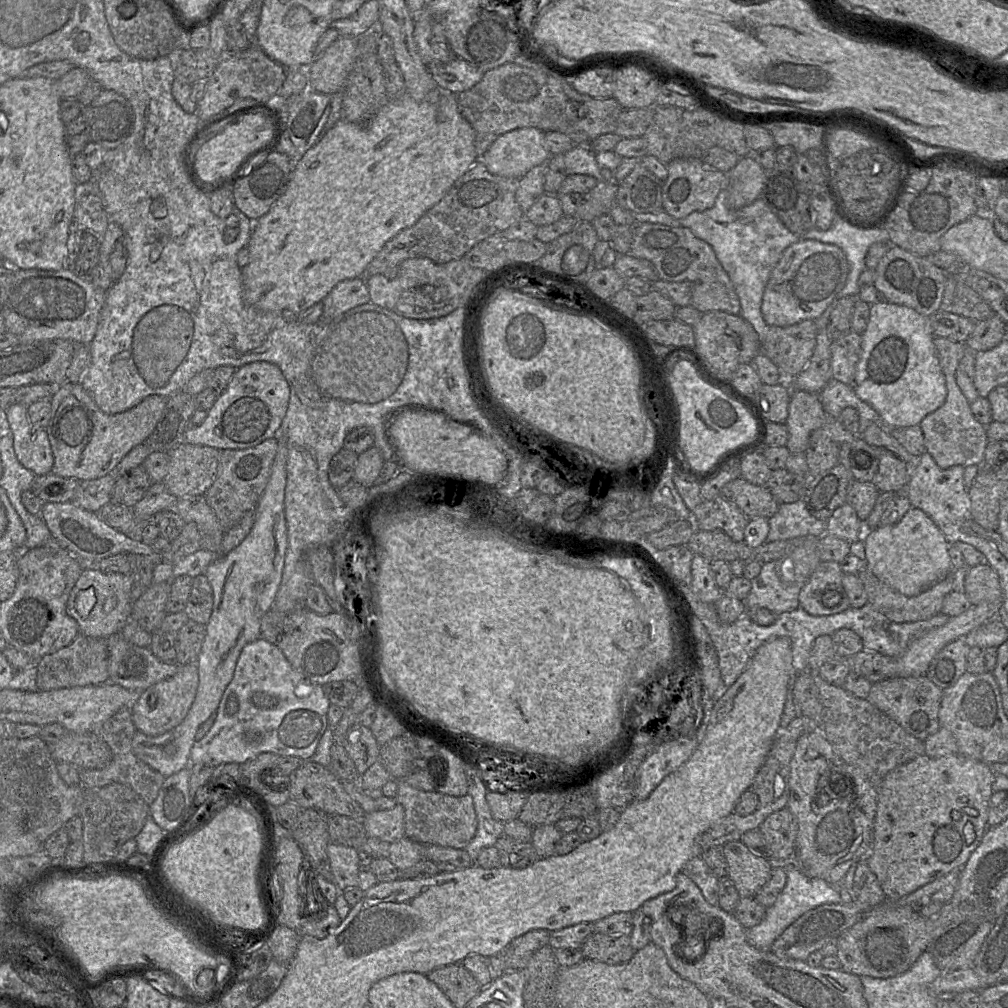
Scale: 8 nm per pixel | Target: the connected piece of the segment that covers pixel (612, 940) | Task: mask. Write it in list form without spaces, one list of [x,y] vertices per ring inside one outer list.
[[[596,931],[584,941],[581,950],[584,958],[610,965],[627,962],[635,952],[630,936]]]

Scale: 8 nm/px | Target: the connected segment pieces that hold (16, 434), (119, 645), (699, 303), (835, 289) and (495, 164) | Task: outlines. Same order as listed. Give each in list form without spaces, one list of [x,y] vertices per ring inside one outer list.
[[[15,402],[4,411],[13,436],[13,447],[18,461],[35,476],[51,472],[54,457],[45,428],[34,427],[27,416],[27,406]]]
[[[121,633],[107,638],[109,651],[109,683],[130,691],[145,691],[156,683],[176,674],[176,662],[159,660],[148,647],[126,641]]]
[[[644,222],[629,226],[632,233],[630,255],[650,261],[661,280],[691,284],[691,303],[701,313],[713,310],[740,314],[741,306],[734,285],[713,248],[696,237],[691,229]]]
[[[814,239],[789,245],[770,273],[762,296],[761,311],[771,326],[790,326],[818,319],[836,301],[849,274],[849,264],[841,248]]]
[[[527,127],[500,135],[479,160],[493,175],[520,179],[550,156],[544,132]]]

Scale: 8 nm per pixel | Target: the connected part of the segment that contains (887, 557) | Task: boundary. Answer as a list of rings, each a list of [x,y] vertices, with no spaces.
[[[911,507],[894,525],[866,530],[861,540],[865,545],[867,568],[879,580],[905,596],[917,596],[952,574],[953,569],[948,553],[950,544],[933,520],[918,508]]]

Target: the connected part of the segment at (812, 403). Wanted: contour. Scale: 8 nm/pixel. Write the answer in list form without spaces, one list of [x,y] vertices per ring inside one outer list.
[[[792,390],[786,427],[787,448],[791,453],[805,453],[811,434],[821,429],[827,421],[827,414],[818,393]]]

